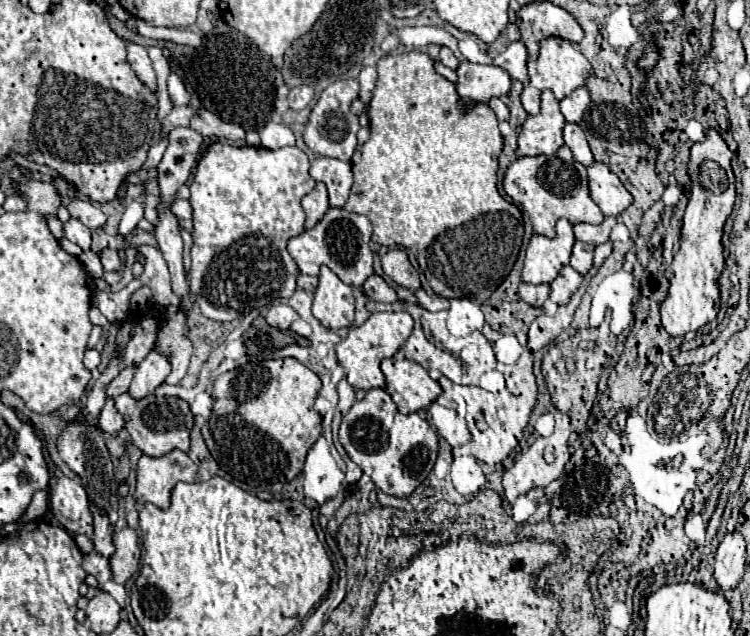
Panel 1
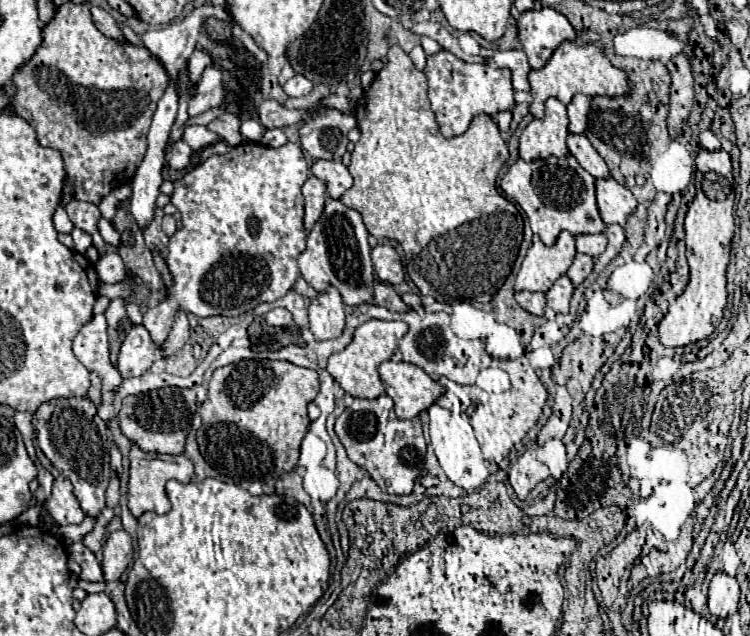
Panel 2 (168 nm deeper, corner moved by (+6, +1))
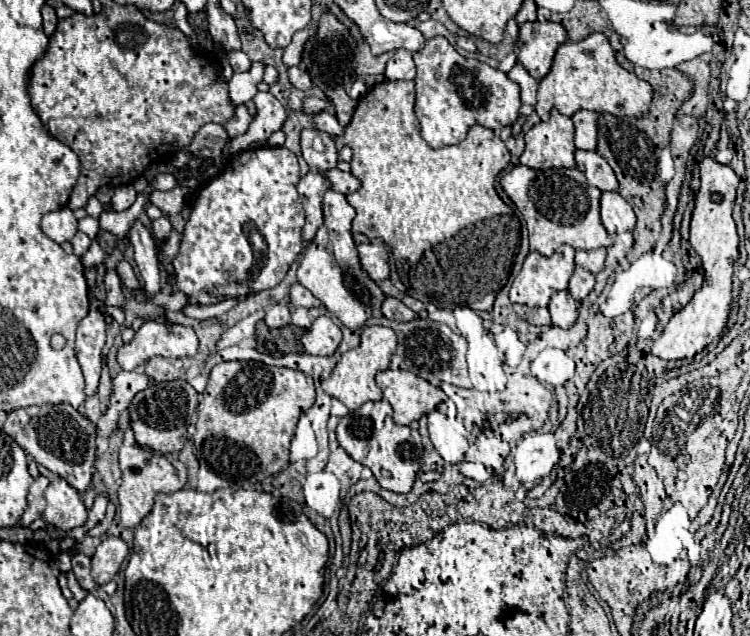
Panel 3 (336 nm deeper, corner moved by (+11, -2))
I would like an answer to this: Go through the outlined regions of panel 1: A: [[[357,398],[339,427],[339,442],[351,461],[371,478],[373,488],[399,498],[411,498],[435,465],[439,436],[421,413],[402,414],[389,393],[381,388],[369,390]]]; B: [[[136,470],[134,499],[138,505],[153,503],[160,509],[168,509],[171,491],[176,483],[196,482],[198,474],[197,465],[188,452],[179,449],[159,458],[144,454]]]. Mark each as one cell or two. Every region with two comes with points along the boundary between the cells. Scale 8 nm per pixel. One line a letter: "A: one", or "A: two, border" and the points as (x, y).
A: one
B: one

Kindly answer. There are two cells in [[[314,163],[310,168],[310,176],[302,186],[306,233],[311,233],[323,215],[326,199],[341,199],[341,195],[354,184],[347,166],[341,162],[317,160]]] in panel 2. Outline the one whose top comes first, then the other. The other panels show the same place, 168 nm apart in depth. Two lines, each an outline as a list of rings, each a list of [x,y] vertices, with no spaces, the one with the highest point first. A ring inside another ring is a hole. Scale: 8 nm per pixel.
[[[317,160],[314,163],[310,168],[310,173],[327,185],[328,198],[341,199],[341,195],[353,186],[353,177],[347,166],[341,162]]]
[[[313,173],[307,177],[307,181],[302,186],[304,197],[304,228],[306,233],[311,233],[317,220],[323,215],[326,204],[327,185],[323,180],[316,178]]]

